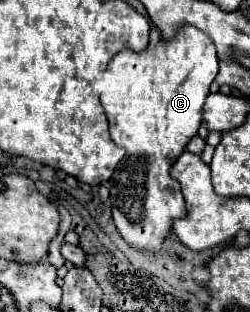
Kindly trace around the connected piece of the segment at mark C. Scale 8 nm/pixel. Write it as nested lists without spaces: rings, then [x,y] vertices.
[[[190,25],[180,29],[178,35],[174,35],[170,41],[160,41],[156,47],[148,47],[140,53],[120,51],[104,71],[100,101],[110,123],[110,137],[126,147],[126,155],[118,163],[112,179],[106,181],[106,187],[110,189],[112,215],[122,239],[140,251],[150,251],[154,255],[160,253],[166,237],[172,235],[174,219],[186,217],[184,195],[180,191],[180,183],[170,177],[170,167],[174,159],[182,155],[186,143],[196,135],[200,127],[202,107],[216,73],[218,59],[214,43],[210,41],[210,37],[206,37],[202,31],[194,31],[194,27]]]

